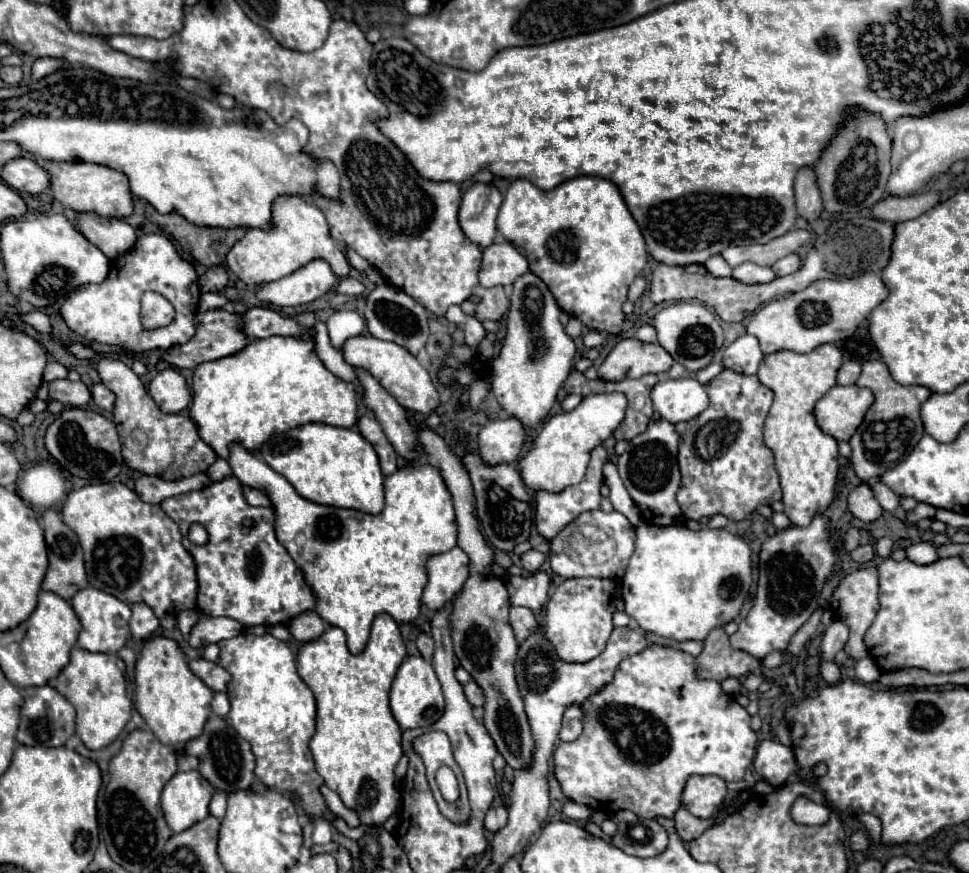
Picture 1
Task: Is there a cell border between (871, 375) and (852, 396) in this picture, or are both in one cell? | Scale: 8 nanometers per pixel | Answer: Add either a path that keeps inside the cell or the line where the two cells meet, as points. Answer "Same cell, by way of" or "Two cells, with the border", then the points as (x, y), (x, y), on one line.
Two cells, with the border (849, 442), (849, 439), (853, 437), (858, 426), (863, 422), (866, 412), (874, 401), (873, 392), (870, 392), (869, 388), (859, 387), (856, 384)

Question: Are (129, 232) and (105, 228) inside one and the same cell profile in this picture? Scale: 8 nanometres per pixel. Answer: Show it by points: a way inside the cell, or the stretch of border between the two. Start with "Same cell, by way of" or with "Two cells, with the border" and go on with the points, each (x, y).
Same cell, by way of (115, 235)

